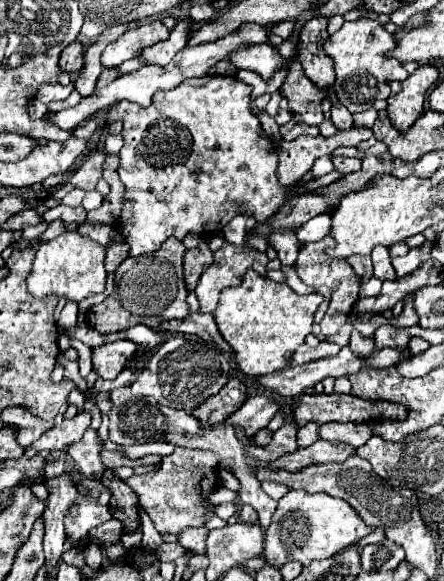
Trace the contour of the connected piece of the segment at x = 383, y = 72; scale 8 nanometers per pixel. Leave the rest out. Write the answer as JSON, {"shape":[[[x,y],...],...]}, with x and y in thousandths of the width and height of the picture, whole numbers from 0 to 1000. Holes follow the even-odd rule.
{"shape":[[[815,31],[797,38],[775,38],[775,45],[757,59],[748,59],[730,76],[734,93],[752,103],[752,120],[757,120],[752,155],[761,176],[779,182],[793,196],[833,189],[847,172],[869,172],[878,165],[874,145],[883,138],[910,138],[919,131],[905,107],[874,96],[874,90],[892,83],[892,72],[883,59],[865,59],[865,55],[869,55],[865,45],[851,41],[847,34]],[[820,55],[838,55],[838,59],[820,59]]]}

